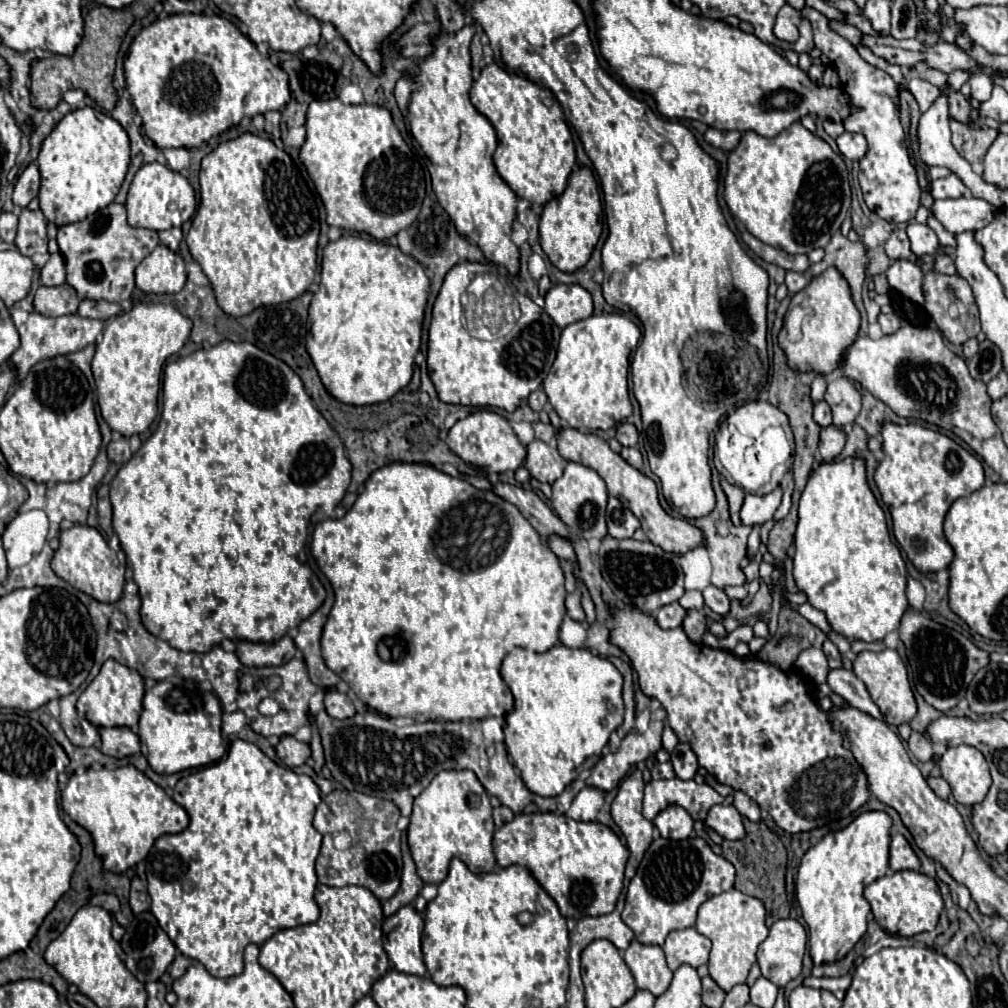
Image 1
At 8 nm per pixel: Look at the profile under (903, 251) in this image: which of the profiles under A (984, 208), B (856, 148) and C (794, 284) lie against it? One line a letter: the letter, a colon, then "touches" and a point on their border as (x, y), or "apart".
A: apart
B: apart
C: apart

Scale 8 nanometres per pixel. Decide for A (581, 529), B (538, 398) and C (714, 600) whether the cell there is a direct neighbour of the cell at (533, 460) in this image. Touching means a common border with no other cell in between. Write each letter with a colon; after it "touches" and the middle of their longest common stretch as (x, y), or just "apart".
A: touches (561, 475)
B: apart
C: apart

